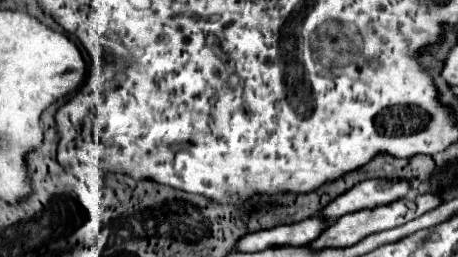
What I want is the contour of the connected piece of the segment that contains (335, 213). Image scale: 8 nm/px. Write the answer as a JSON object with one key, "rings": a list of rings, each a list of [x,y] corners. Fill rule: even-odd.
{"rings":[[[368,179],[368,181],[354,185],[350,191],[338,195],[336,199],[332,199],[318,215],[322,215],[322,219],[330,223],[346,213],[394,203],[396,199],[406,197],[406,193],[408,193],[408,181]]]}

